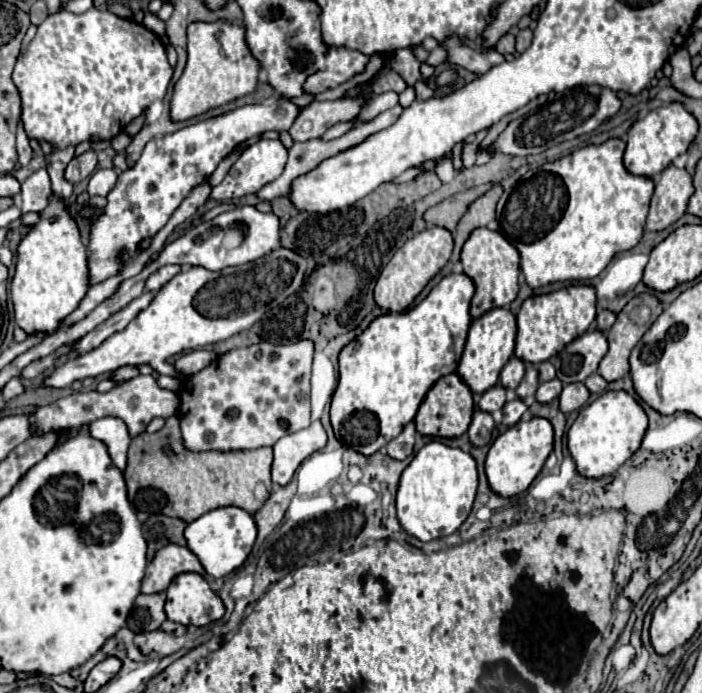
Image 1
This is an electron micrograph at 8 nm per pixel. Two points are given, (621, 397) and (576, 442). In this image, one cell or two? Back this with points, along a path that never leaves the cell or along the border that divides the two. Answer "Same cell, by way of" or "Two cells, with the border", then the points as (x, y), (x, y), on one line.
Same cell, by way of (588, 435)

